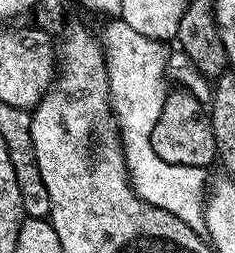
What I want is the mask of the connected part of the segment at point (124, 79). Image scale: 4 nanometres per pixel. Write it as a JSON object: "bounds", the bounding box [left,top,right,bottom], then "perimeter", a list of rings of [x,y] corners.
{"bounds":[98,17,210,232],"perimeter":[[[119,17],[109,18],[105,23],[108,24],[104,32],[99,32],[98,38],[104,49],[112,109],[120,128],[120,143],[124,146],[124,160],[132,188],[138,198],[145,199],[150,205],[158,205],[158,209],[166,209],[166,213],[174,213],[174,217],[186,221],[190,229],[203,232],[206,188],[210,183],[204,176],[207,175],[205,168],[170,165],[152,148],[154,125],[158,125],[158,113],[162,113],[162,105],[170,90],[166,78],[169,44],[162,39],[142,37]]]}

